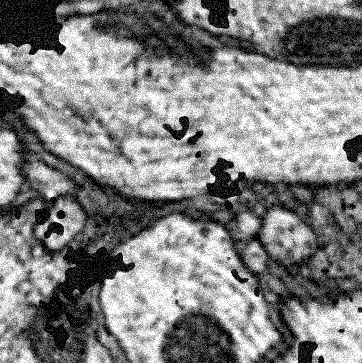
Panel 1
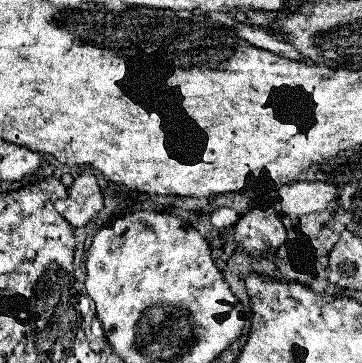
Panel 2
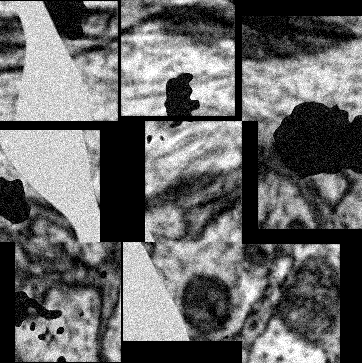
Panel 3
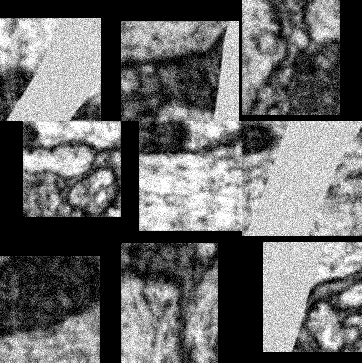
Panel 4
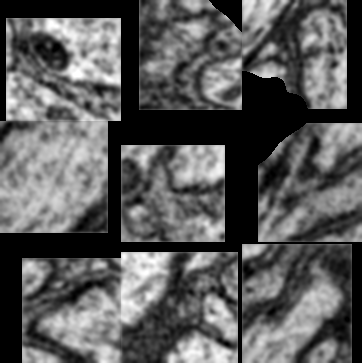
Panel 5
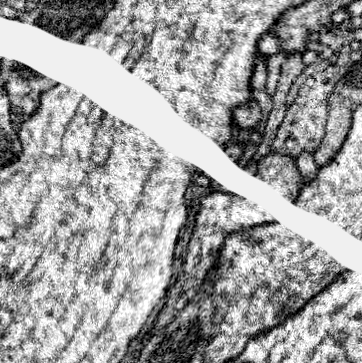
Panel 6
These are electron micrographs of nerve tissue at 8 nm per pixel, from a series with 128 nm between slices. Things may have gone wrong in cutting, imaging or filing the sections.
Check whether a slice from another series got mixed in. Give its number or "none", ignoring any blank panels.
6

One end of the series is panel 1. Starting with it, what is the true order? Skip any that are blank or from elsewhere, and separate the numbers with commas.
1, 4, 2, 3, 5

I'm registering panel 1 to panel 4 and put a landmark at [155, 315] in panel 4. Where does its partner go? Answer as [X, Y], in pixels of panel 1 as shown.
[312, 322]

